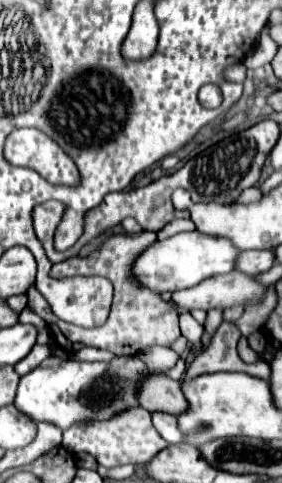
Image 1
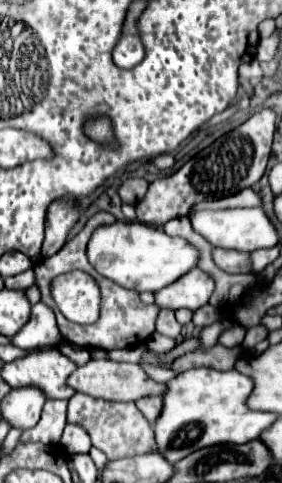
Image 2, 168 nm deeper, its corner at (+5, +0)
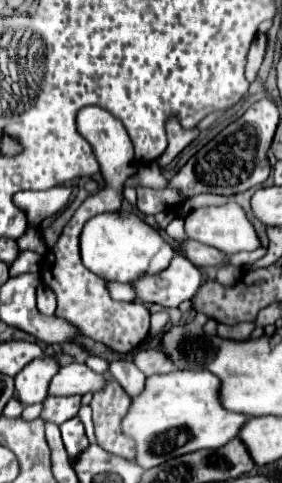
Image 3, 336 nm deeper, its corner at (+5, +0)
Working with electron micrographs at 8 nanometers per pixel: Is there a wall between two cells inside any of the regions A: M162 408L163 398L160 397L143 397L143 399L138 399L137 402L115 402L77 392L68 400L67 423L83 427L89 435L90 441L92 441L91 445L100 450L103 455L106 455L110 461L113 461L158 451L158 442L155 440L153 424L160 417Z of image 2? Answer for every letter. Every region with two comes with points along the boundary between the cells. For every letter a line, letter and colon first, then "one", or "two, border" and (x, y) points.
A: two, border (135, 402), (137, 409), (152, 425)

